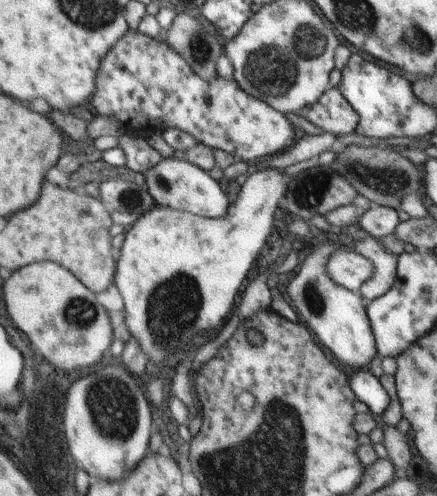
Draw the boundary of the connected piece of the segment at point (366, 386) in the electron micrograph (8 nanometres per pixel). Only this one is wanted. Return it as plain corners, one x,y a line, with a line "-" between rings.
369,368
354,370
354,372
348,382
355,398
364,402
374,414
383,415
390,404
390,396
379,378
374,376

